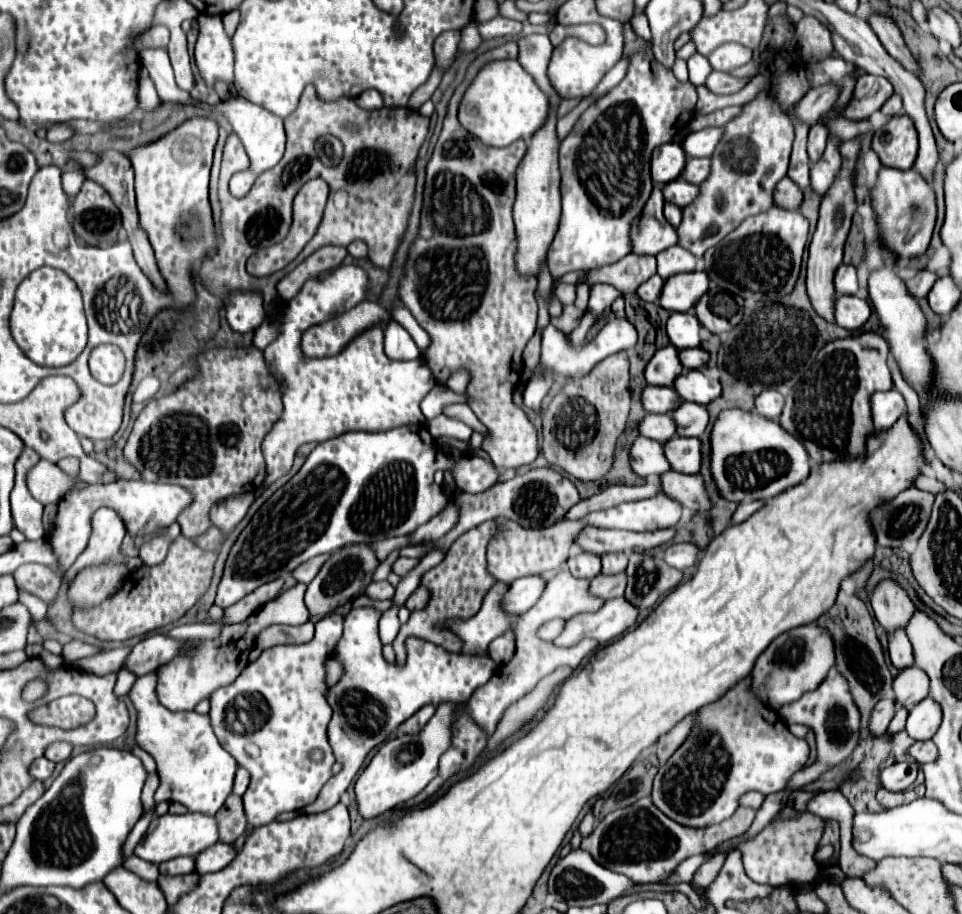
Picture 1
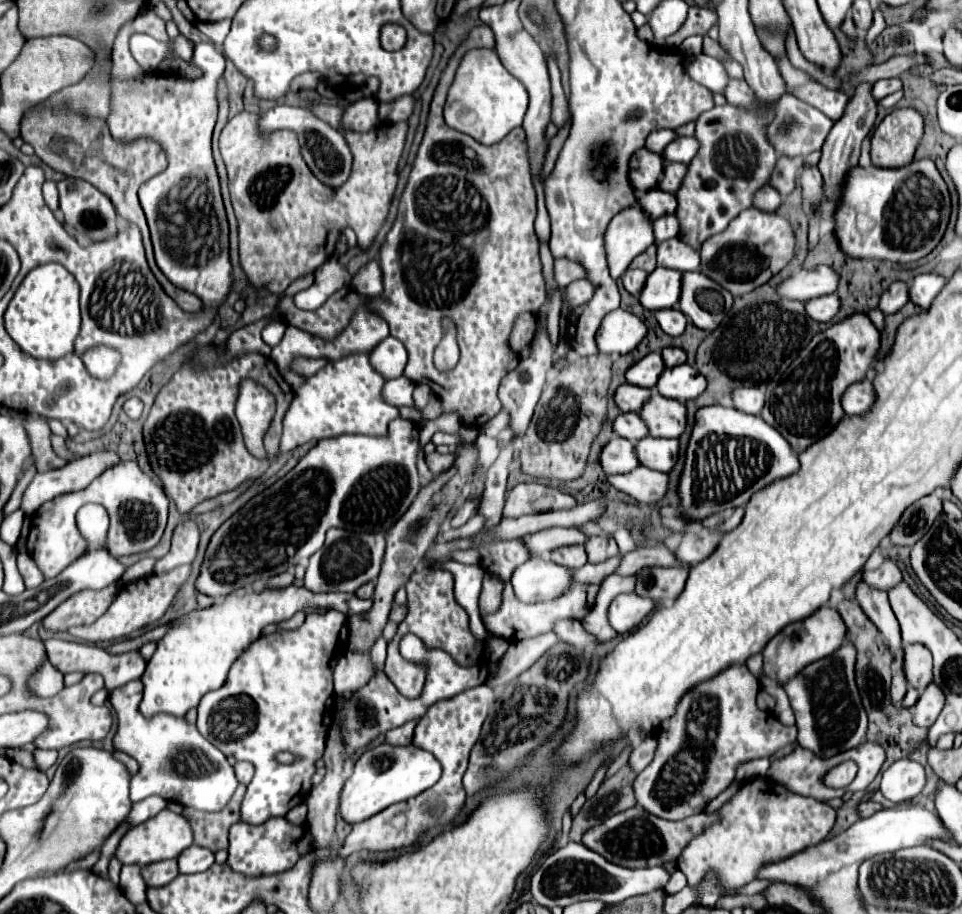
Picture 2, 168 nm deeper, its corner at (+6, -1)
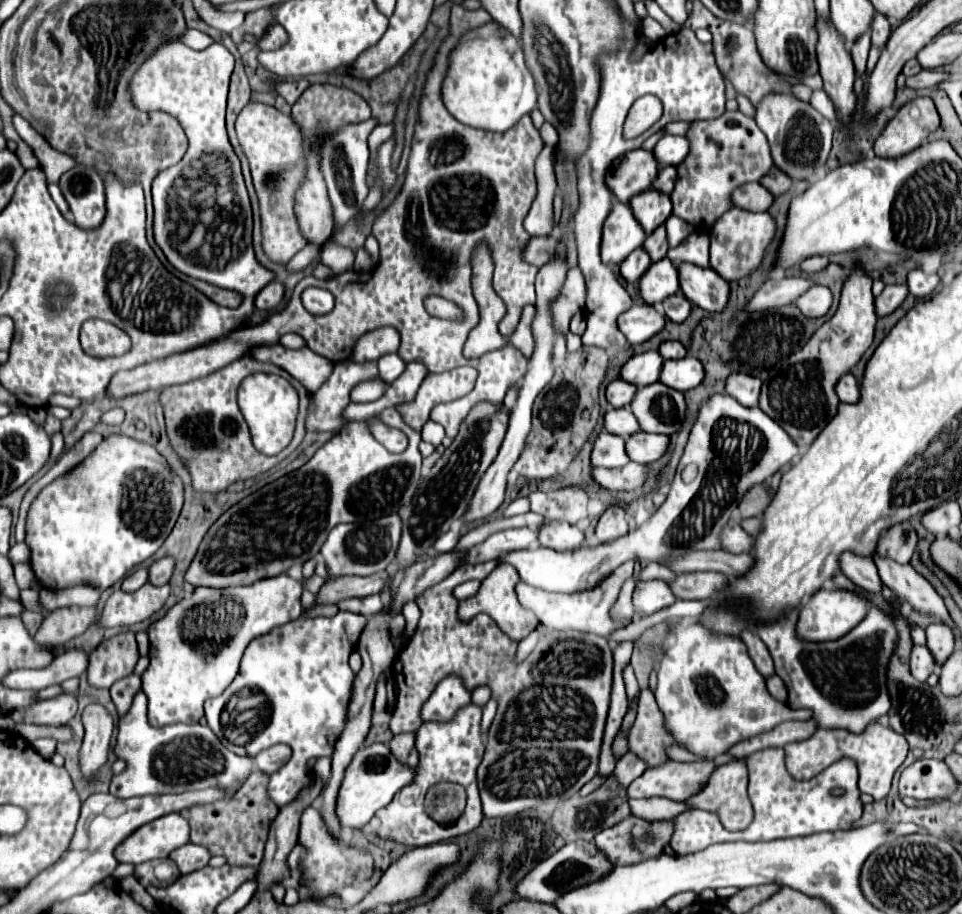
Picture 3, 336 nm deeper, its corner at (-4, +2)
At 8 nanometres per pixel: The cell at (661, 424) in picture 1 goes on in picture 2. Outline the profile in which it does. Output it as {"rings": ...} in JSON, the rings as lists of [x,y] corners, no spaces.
{"rings":[[[626,412],[614,420],[614,434],[622,436],[626,440],[638,442],[648,436],[648,430],[646,430],[646,422],[640,418],[640,414]]]}

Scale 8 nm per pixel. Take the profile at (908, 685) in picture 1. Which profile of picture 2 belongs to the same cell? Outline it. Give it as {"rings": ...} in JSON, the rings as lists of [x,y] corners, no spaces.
{"rings":[[[904,644],[904,676],[916,690],[924,690],[932,682],[932,656],[924,646]]]}

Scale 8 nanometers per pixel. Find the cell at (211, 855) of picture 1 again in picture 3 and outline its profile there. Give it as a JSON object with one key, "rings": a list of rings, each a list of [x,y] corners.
{"rings":[[[192,843],[182,845],[180,849],[174,849],[168,857],[178,865],[182,875],[198,871],[198,869],[206,867],[210,861],[210,853],[206,849],[202,849],[200,845],[192,845]]]}

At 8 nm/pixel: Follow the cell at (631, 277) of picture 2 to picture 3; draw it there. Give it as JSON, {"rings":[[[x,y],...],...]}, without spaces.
{"rings":[[[640,247],[640,249],[632,251],[632,253],[626,257],[624,265],[620,265],[620,275],[622,275],[628,283],[636,283],[636,281],[644,275],[644,271],[650,267],[650,263],[652,263],[652,261],[650,261],[646,249]]]}

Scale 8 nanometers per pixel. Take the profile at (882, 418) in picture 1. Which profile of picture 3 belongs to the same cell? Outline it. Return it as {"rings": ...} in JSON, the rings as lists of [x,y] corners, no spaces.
{"rings":[[[846,373],[844,377],[840,377],[840,381],[836,385],[836,395],[842,403],[856,403],[860,399],[858,379],[852,373]]]}

